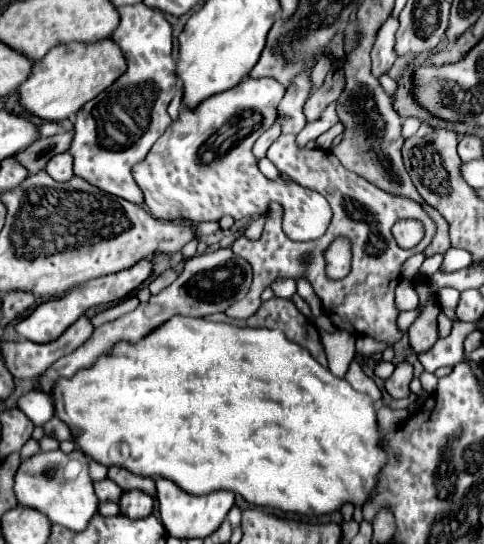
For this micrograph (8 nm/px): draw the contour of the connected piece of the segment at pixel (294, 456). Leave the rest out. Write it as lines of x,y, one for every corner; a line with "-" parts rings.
185,315
171,317
167,323
163,323
159,329
153,329
147,337
143,337
139,343
117,343
113,349
105,355
101,355
93,367
79,369
71,379
61,377
53,389
53,403
55,403
55,417
59,417
73,435
73,443
93,461
101,465
117,465
125,467
137,475
143,477
165,477
169,481
175,481
185,493
193,495
205,495
219,489
227,489
233,493
239,493
245,501
251,505
263,505
273,507
281,511
291,511
299,515
323,515
339,509
345,501
351,501
353,505
363,505
369,497
379,469
389,461
389,455
379,449
381,433
377,431
375,421
375,409
373,401
357,393
345,379
335,377
329,369
321,367
307,349
301,345
289,341
283,331
277,329
253,329
253,327
237,327
229,323
213,323
205,319
193,319

